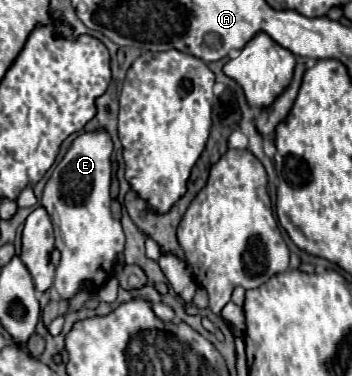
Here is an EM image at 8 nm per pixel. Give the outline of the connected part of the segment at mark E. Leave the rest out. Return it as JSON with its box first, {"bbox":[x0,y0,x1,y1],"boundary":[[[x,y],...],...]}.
{"bbox":[40,129,124,299],"boundary":[[[96,129],[80,133],[46,181],[40,205],[54,223],[56,249],[62,253],[54,281],[62,299],[70,299],[88,283],[100,287],[112,275],[114,259],[124,249],[122,225],[110,213],[112,149],[114,145],[108,131]]]}

